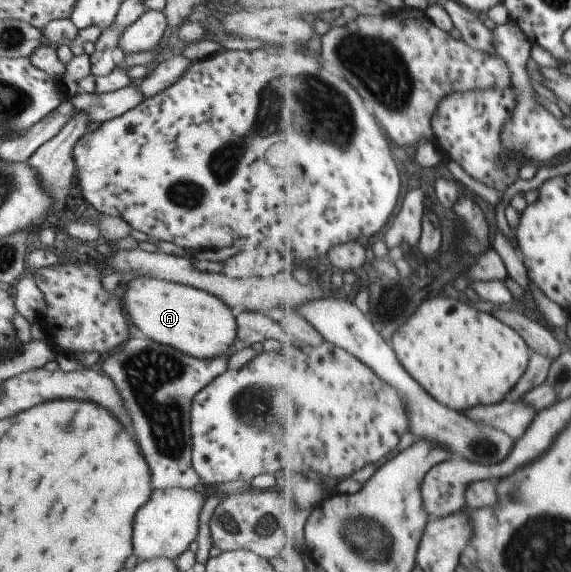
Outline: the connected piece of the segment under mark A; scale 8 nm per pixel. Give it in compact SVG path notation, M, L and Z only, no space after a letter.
M134 276L125 283L121 306L145 338L189 355L191 359L215 359L235 343L237 325L230 308L215 295L189 285Z

